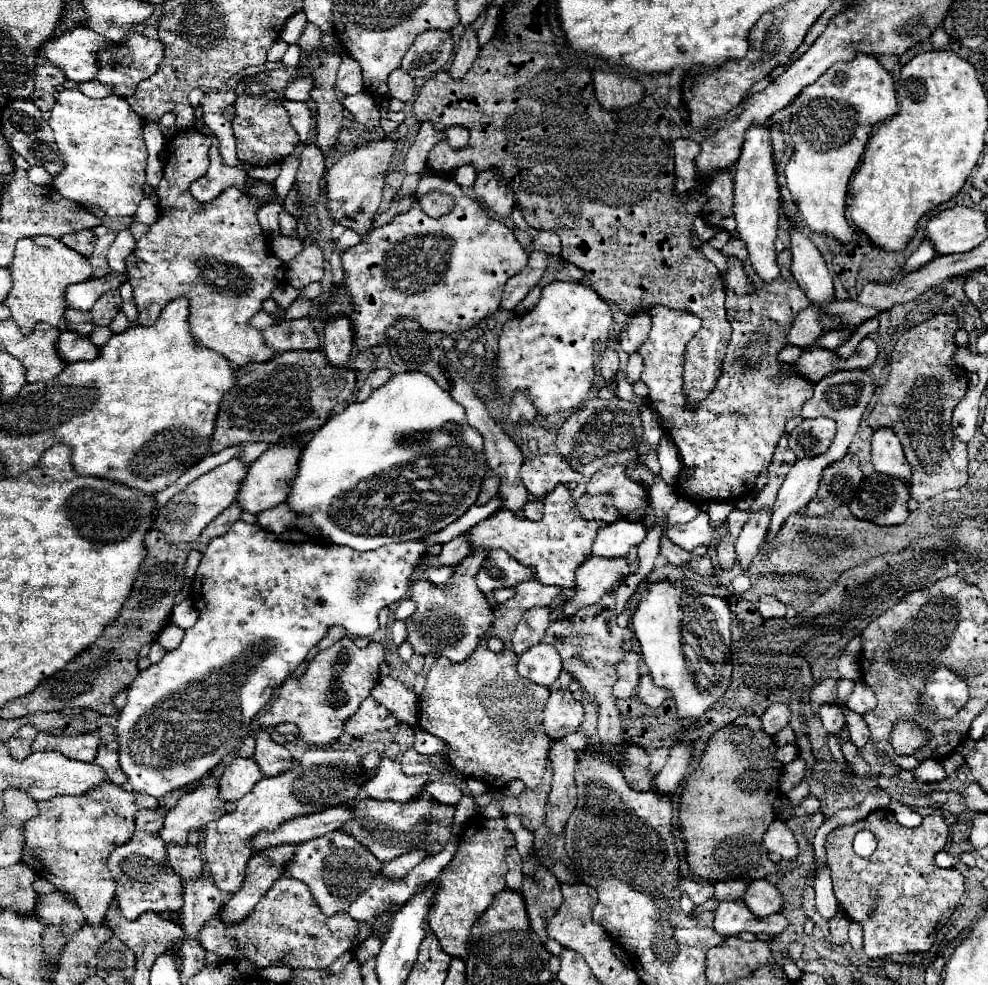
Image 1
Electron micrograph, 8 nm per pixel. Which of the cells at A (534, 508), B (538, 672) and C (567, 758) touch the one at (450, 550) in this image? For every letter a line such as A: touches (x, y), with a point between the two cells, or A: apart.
A: apart
B: apart
C: apart

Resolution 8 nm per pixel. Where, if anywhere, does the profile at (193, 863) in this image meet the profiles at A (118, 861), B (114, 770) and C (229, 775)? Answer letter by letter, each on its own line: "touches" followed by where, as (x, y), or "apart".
A: touches (171, 866)
B: apart
C: apart

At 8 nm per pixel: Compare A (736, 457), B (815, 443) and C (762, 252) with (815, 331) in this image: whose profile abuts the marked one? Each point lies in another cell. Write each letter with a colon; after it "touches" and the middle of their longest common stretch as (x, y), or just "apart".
A: touches (792, 319)
B: apart
C: apart

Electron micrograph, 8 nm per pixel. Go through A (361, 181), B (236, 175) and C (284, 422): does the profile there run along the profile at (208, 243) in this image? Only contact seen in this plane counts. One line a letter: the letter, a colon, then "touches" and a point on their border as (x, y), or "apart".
A: apart
B: touches (203, 175)
C: touches (258, 362)

